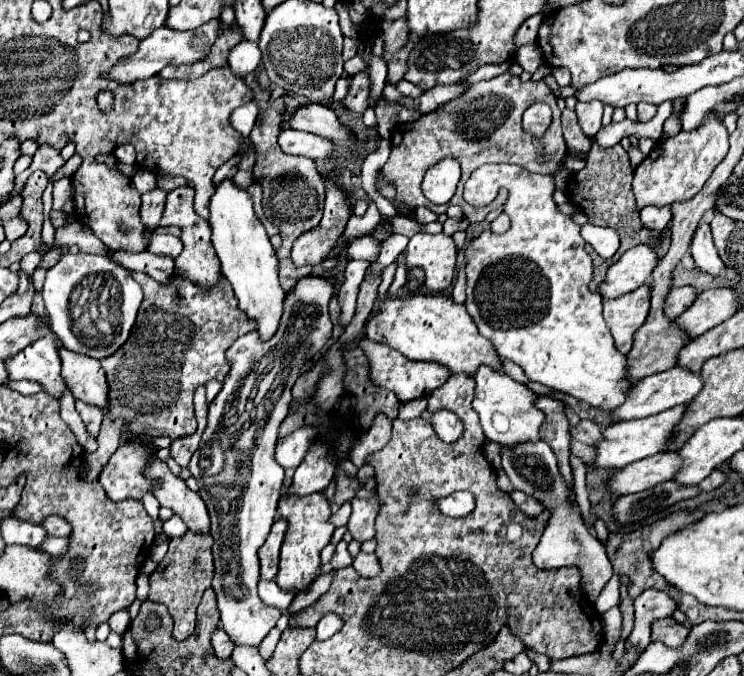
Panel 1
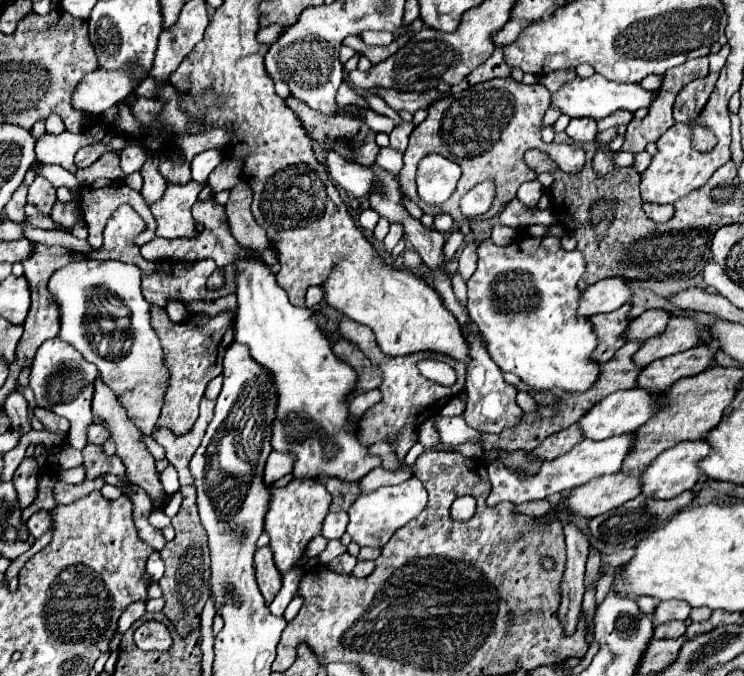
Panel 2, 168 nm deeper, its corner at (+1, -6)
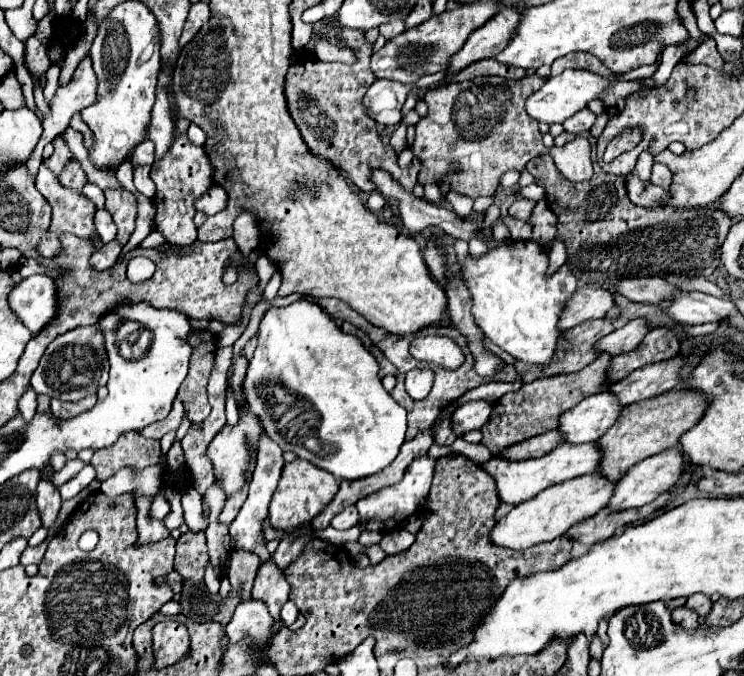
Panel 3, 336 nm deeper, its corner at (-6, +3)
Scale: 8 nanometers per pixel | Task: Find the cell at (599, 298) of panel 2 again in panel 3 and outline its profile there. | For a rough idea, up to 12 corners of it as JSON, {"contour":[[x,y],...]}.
{"contour":[[583,284],[567,302],[559,330],[603,318],[613,294]]}

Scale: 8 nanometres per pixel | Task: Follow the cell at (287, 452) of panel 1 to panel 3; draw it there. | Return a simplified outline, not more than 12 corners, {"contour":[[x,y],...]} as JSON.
{"contour":[[259,436],[249,498],[229,526],[233,548],[263,562],[263,520],[283,470],[283,450]]}

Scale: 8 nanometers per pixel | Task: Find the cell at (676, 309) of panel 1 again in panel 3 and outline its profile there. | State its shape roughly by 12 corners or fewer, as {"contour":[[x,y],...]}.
{"contour":[[643,318],[631,320],[599,340],[609,356],[631,352],[645,338]]}

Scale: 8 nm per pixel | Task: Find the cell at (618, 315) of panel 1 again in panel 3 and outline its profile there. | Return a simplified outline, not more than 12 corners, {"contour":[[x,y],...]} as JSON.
{"contour":[[613,320],[583,322],[565,334],[567,350],[545,376],[583,370],[599,354],[593,344],[613,332]]}

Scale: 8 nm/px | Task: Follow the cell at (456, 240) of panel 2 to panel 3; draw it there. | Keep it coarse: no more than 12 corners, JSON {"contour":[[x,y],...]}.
{"contour":[[449,192],[445,198],[457,214],[469,218],[473,200]]}

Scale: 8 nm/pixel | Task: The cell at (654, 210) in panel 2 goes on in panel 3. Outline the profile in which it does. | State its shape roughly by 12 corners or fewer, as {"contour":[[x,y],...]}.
{"contour":[[625,176],[629,200],[643,208],[657,208],[669,198],[667,190]]}

